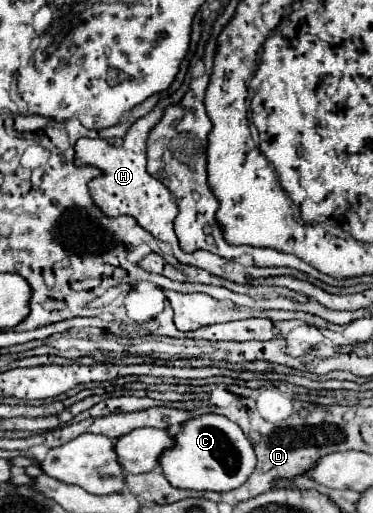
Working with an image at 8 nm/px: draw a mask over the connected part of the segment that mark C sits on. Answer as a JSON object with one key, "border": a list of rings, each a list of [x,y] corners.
{"border":[[[199,415],[183,423],[183,431],[175,435],[175,441],[175,447],[161,455],[161,469],[173,487],[195,491],[233,491],[249,479],[257,465],[251,441],[237,423],[223,415]]]}

